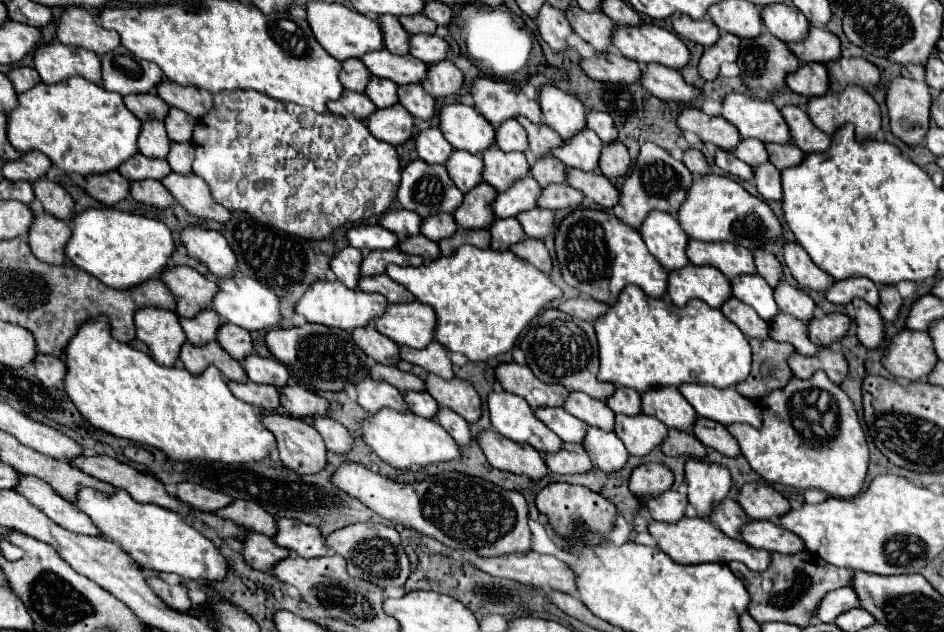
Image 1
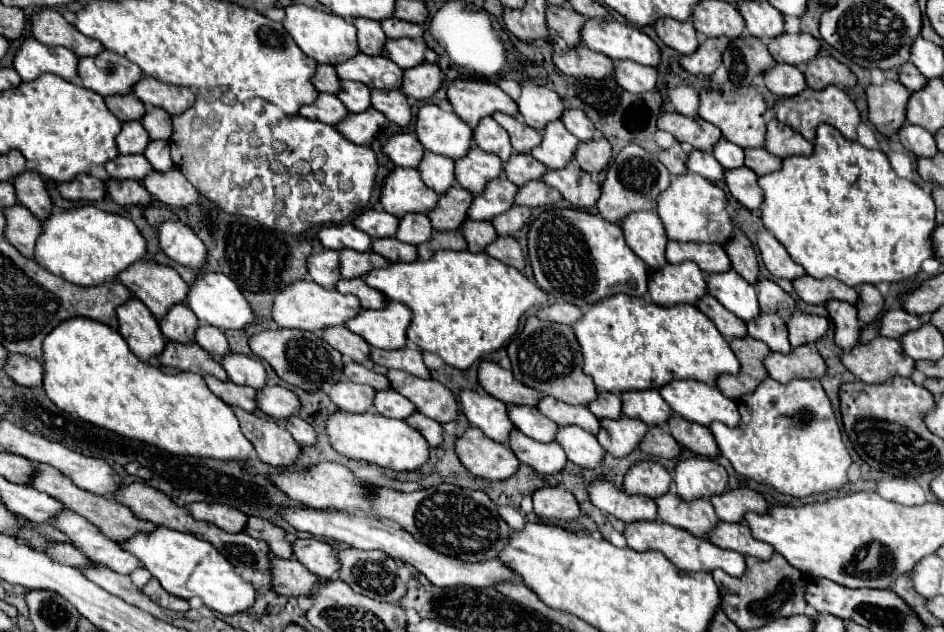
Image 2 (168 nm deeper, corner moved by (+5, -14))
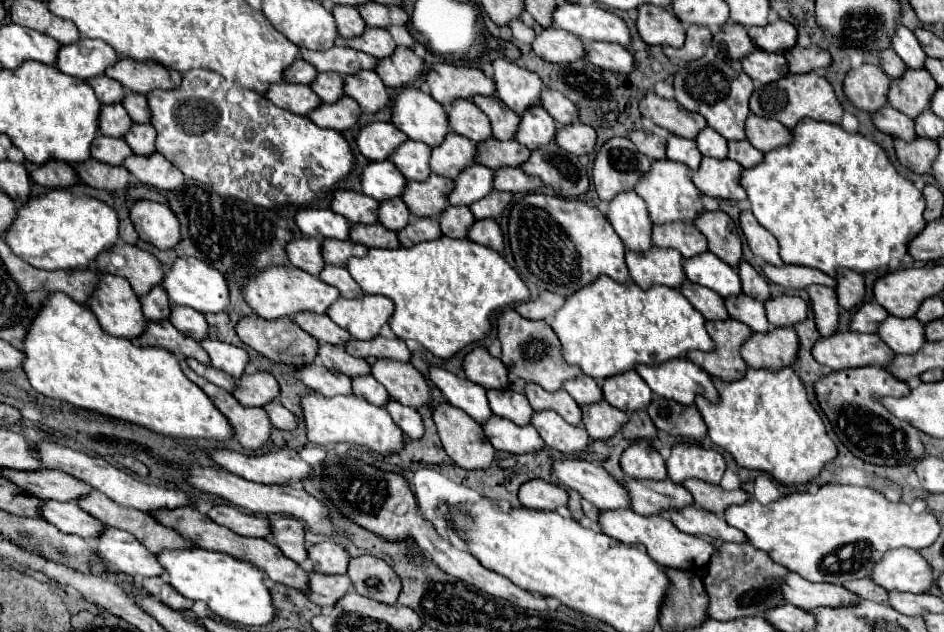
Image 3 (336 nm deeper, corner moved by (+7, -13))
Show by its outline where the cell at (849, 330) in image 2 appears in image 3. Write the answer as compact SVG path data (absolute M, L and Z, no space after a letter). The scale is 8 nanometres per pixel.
M812 285L808 287L810 299L812 299L812 309L816 315L816 327L822 337L830 337L838 331L840 323L840 311L838 311L838 301L836 301L836 291L830 287L822 285Z

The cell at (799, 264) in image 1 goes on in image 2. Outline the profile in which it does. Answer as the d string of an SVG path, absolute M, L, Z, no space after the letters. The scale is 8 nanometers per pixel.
M768 230L758 232L758 242L756 244L758 244L760 256L764 260L764 266L768 268L768 272L772 276L790 280L790 278L798 278L798 276L804 274L802 266L792 262L790 254L786 254L786 248Z

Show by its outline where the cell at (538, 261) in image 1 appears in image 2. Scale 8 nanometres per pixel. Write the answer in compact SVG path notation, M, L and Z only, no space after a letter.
M496 236L494 242L490 242L484 252L496 260L502 260L510 266L514 266L516 270L524 270L526 266L526 260L522 256L522 250L520 250L520 244L516 242L516 238L512 236Z

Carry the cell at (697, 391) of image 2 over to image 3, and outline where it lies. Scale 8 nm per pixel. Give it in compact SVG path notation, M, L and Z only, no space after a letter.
M690 359L668 361L660 367L638 365L636 373L656 395L672 399L680 405L694 405L698 395L712 403L718 403L720 399L710 375Z

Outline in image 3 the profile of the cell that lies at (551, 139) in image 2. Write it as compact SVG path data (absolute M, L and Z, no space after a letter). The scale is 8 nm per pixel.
M530 107L520 121L516 139L528 149L540 149L556 141L556 123L542 107Z

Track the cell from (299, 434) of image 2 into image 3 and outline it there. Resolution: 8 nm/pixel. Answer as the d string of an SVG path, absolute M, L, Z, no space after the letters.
M270 401L268 405L264 405L272 425L276 429L282 429L282 431L294 431L298 427L298 419L292 411L288 411L280 401Z

